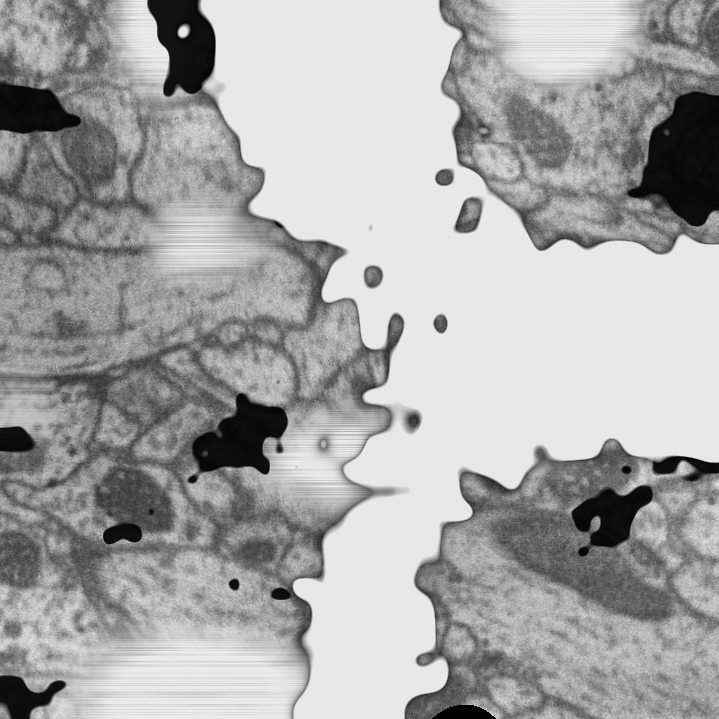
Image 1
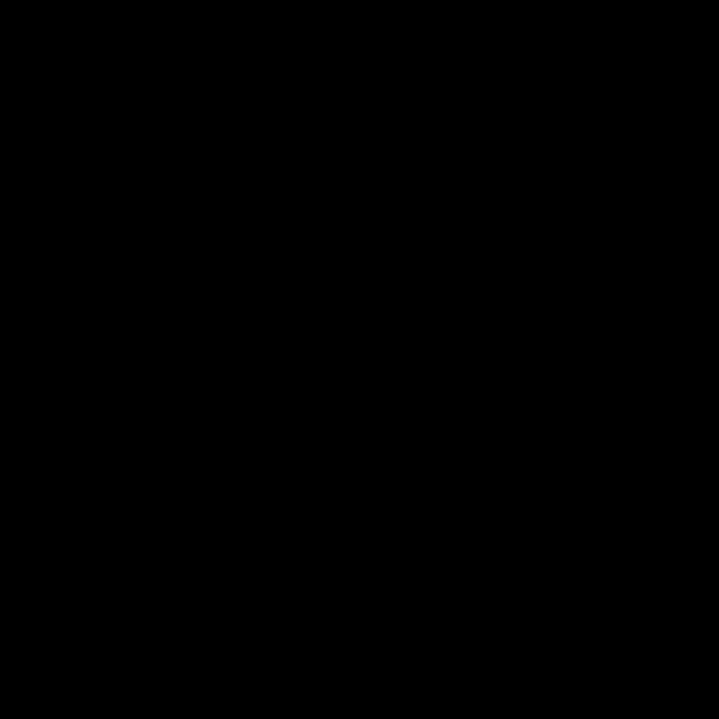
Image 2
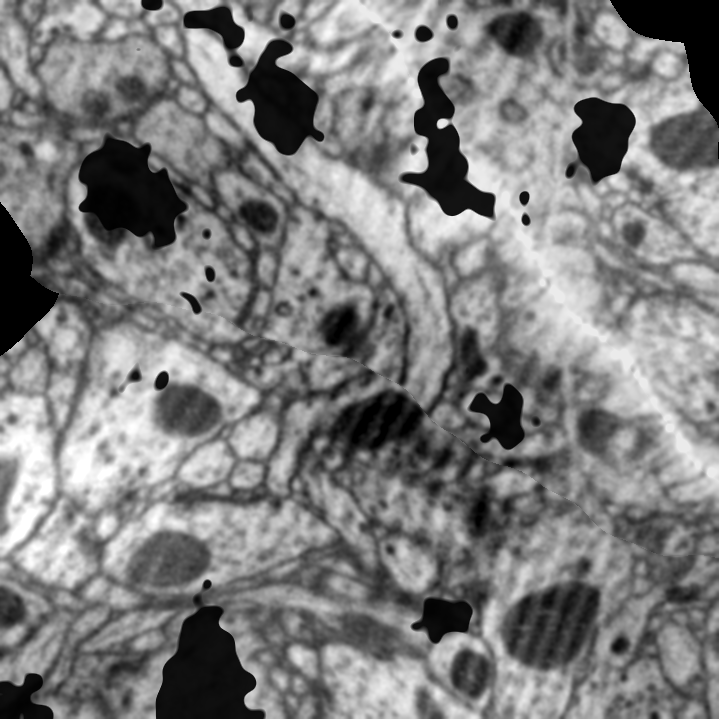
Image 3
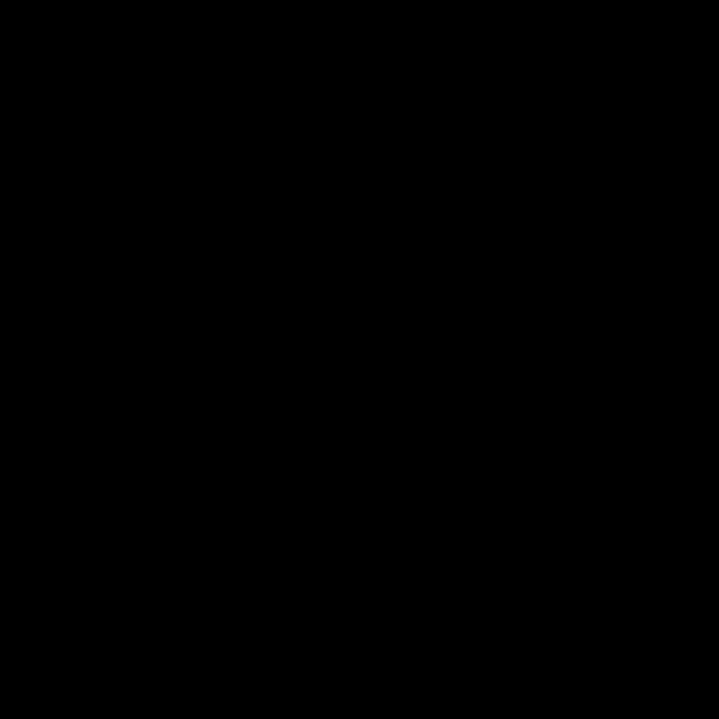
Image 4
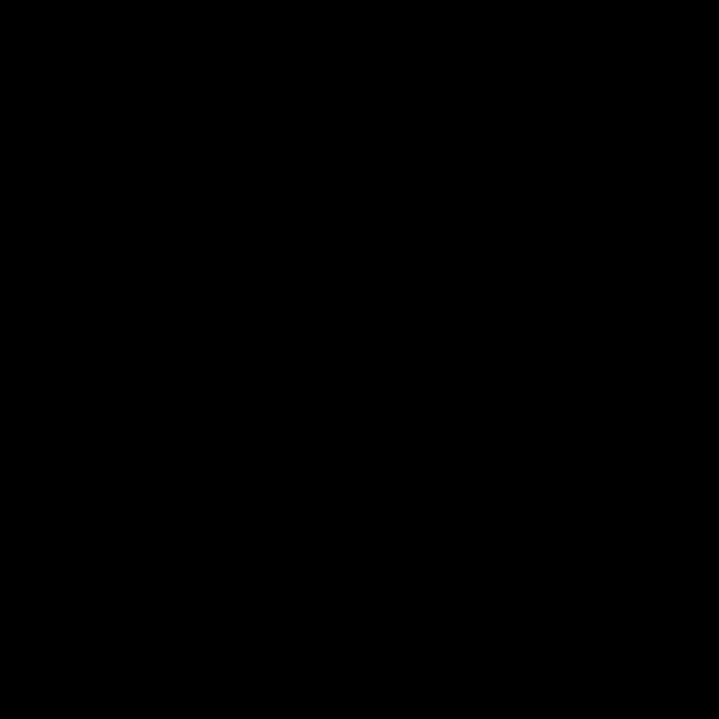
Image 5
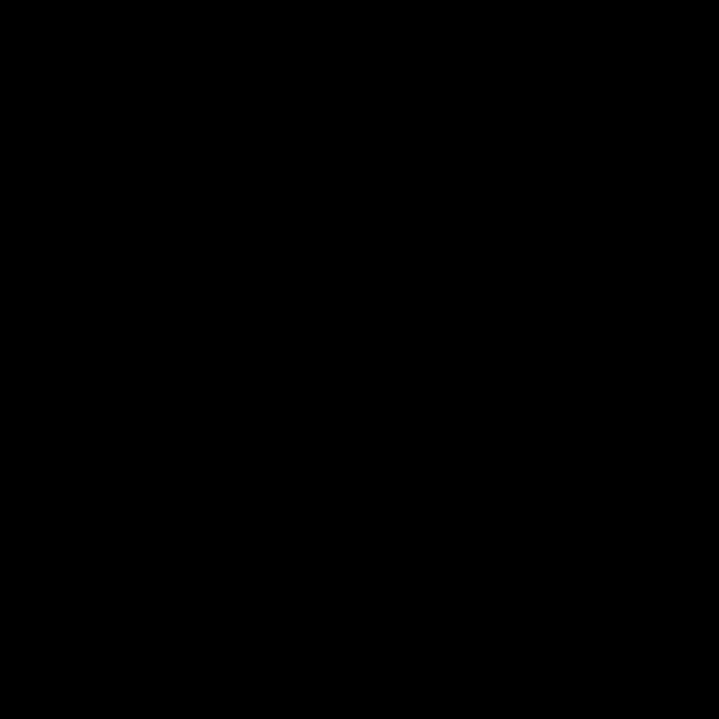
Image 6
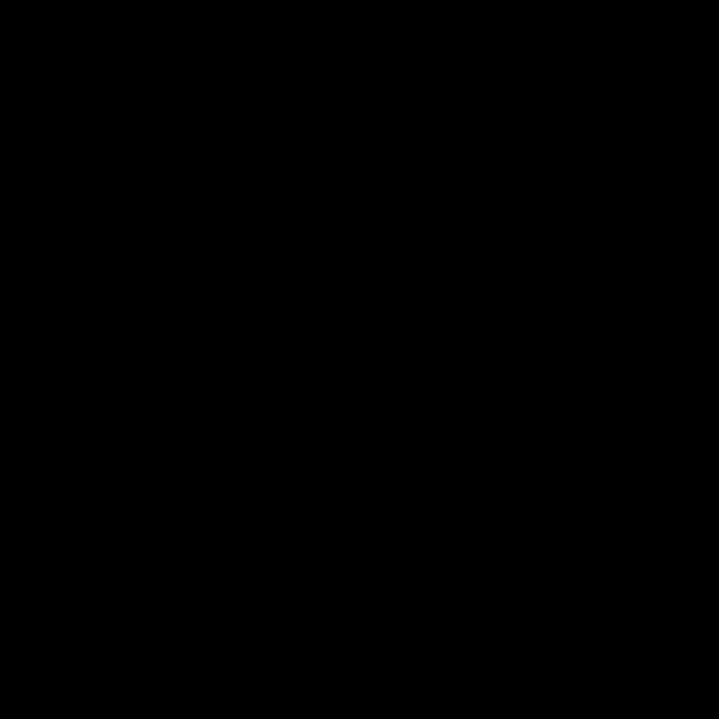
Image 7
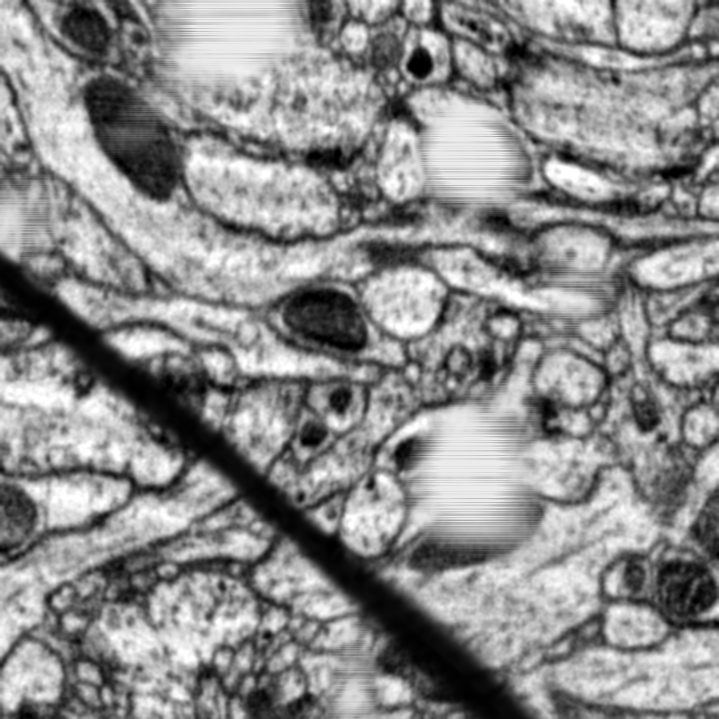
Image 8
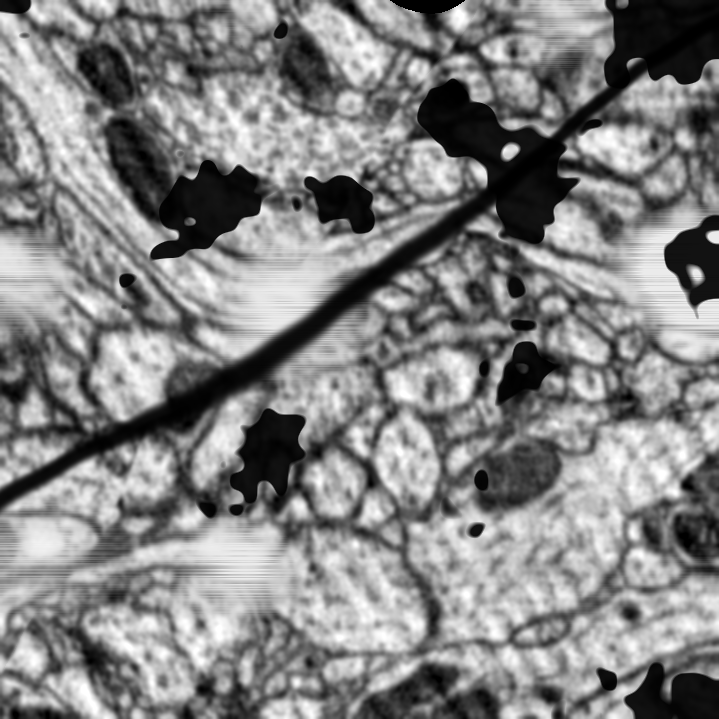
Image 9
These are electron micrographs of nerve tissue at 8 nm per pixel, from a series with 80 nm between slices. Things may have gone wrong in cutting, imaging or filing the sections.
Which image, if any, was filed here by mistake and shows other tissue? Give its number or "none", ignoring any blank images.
3

